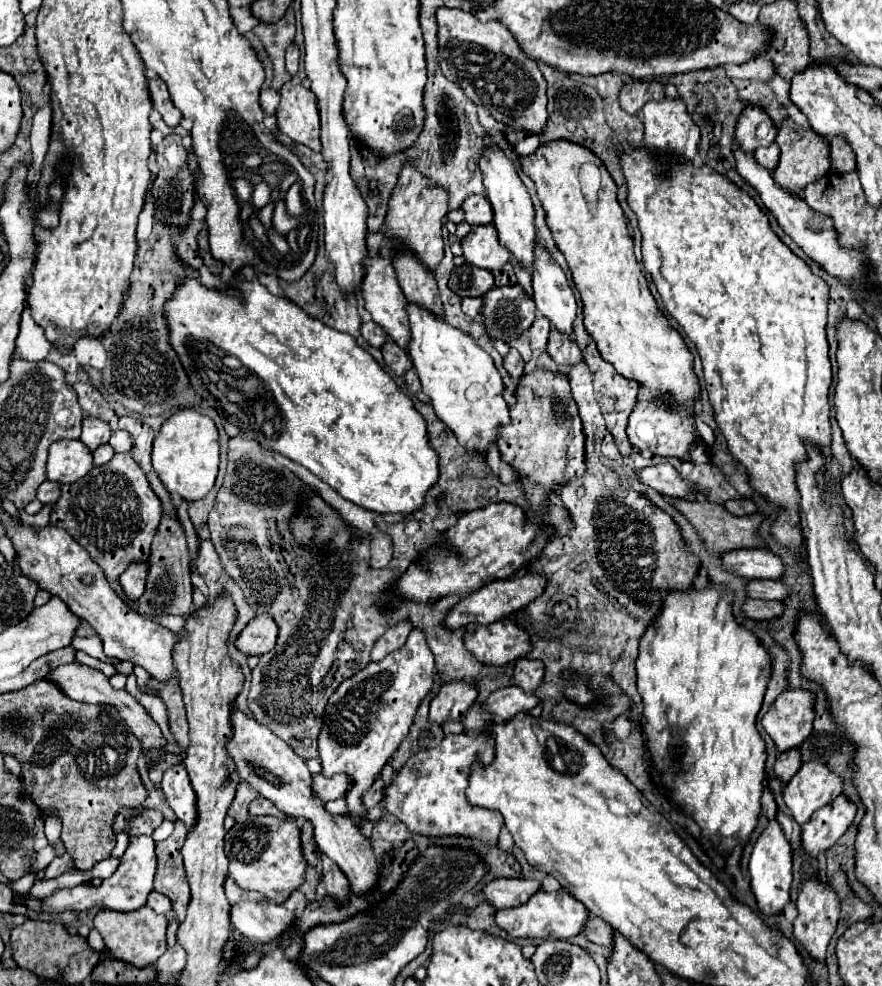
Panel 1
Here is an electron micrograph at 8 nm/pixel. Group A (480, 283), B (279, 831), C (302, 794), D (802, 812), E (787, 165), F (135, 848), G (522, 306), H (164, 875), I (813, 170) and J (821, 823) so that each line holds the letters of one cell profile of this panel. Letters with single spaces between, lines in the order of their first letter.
A
B
C
D
E I
F
G
H
J

